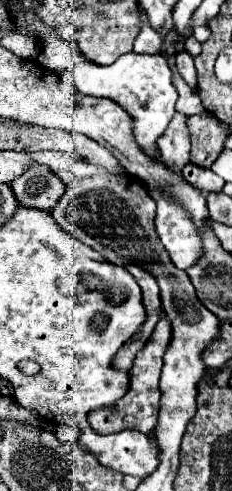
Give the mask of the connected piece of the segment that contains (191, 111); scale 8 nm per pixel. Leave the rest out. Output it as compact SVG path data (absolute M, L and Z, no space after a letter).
M169 57L167 61L169 61L169 65L171 65L171 71L173 71L173 86L177 89L179 94L179 98L175 107L176 111L184 114L187 117L206 112L199 96L194 94L194 91L182 79L177 69L175 69L175 59L171 59L171 57Z

